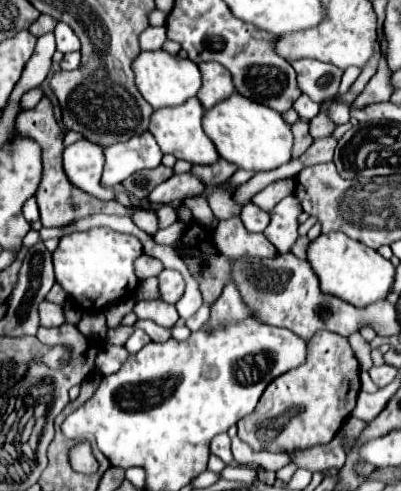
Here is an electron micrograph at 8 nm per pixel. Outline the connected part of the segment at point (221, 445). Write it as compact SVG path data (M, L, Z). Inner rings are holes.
M226 433L222 435L216 435L210 443L210 451L220 457L224 463L230 463L232 461L232 453L230 453L230 437Z

